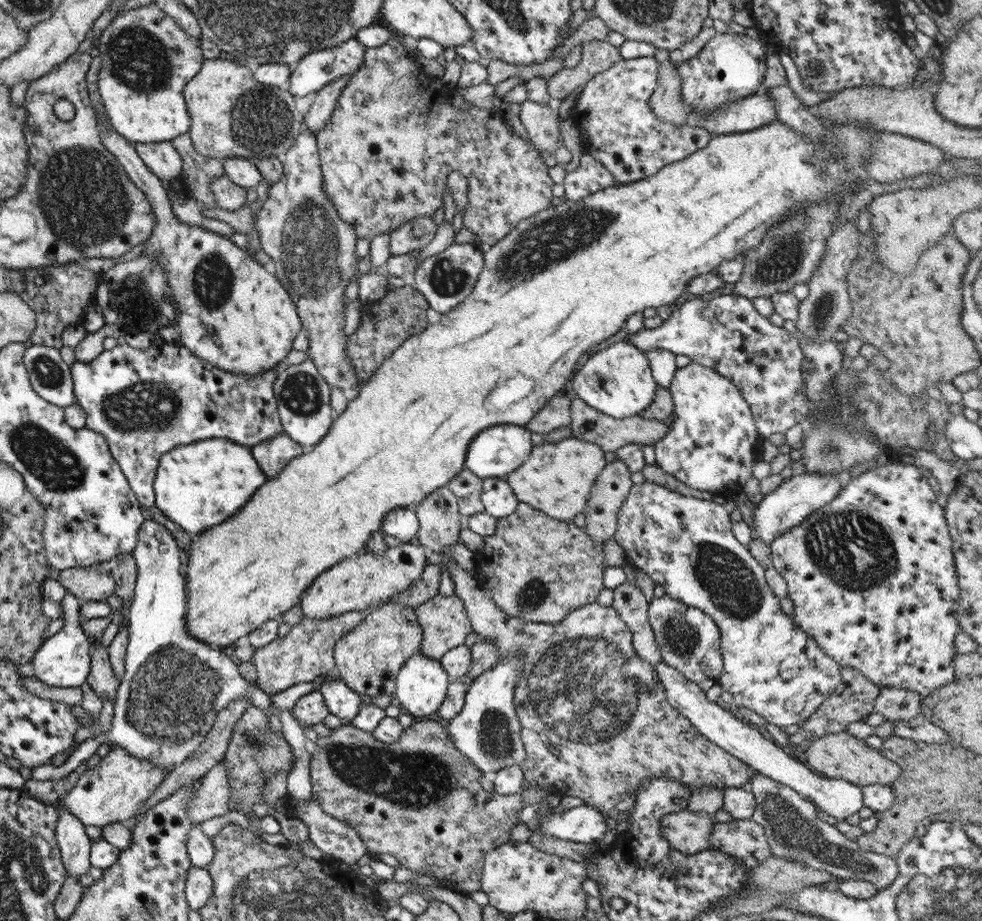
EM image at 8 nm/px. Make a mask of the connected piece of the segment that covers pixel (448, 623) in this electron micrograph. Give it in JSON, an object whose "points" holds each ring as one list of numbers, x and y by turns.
{"points":[[455,592,447,597,438,595,433,599,427,599,413,609,422,632,419,652,435,661,440,661,441,656,448,650,463,645,465,636,472,631,463,603,461,603,461,599,457,598]]}

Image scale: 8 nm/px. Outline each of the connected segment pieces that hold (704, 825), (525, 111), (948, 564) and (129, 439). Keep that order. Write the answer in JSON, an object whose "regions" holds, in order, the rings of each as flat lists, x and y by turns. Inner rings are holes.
{"regions":[[[687,810,661,816,661,832,669,848,684,855,706,852,709,846,709,832,715,824,712,814,696,813]],[[525,99,519,103,519,120,525,127,530,143,538,151,545,151,557,164,568,163,572,156,559,143,559,116,548,105]],[[897,460,893,464,887,464,874,470,866,471,860,476,851,478,843,488,839,489,837,495,830,503,825,504,819,511,813,512,807,519,802,520,793,528,782,532,781,537,775,537,770,543,771,564,781,575,787,585,786,595,793,604,792,623,807,633,816,642,817,646,829,658,833,658,839,666,855,668,861,672,863,678,867,678,879,689,895,688,904,689,917,693,921,699,929,696,933,690,943,688,957,679,953,673,953,656,957,652,953,649,955,634,959,631,956,619,958,607,959,587,953,554,951,551,951,540,948,534,948,526,944,519,943,507,935,501,936,493,927,484,922,472,914,465,900,463]],[[120,342,110,349,103,348,91,362,75,360,70,366,72,391,75,403,84,411,85,427,105,440,112,458,144,511,154,506,152,482,161,454,171,448,206,439,226,439,251,448,282,433,272,392,275,374,275,367,257,375,225,371,199,359,179,343,177,346,162,343,156,346,153,343,145,350,135,350]]]}

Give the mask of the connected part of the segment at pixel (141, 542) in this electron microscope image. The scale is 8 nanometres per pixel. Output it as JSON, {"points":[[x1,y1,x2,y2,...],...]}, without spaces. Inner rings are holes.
{"points":[[144,519,138,531,137,541,137,545,130,552,137,566,137,576,133,587,133,598,127,612,129,627,124,654,124,674,118,680,111,725,107,731,95,735,87,742,79,743,78,748,75,748,63,764,51,763,31,768,32,779,58,780,68,776,79,763,95,754,100,744,123,748,129,756,141,762,147,760,153,766,159,766,159,770,172,769,197,750,199,744,205,740,208,730,213,726,217,712,223,710,225,704,231,704,231,700,245,696,249,700,249,705,262,711,271,710,269,695,253,683,248,671,230,653,195,640,185,630,185,580,178,571,181,568,177,556,179,548,169,532,163,525]]}

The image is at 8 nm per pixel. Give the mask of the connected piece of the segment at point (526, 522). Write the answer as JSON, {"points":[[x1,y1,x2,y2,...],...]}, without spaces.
{"points":[[522,502,517,503,509,516,496,519,495,527,495,533,483,537,483,545,479,549,483,554,483,558,479,558,481,576,477,577,483,592,506,616,521,618,525,622,555,624,574,608,596,601,598,592,603,588,601,577,606,565,602,546,592,542,582,527,576,527,573,521,551,519]]}

